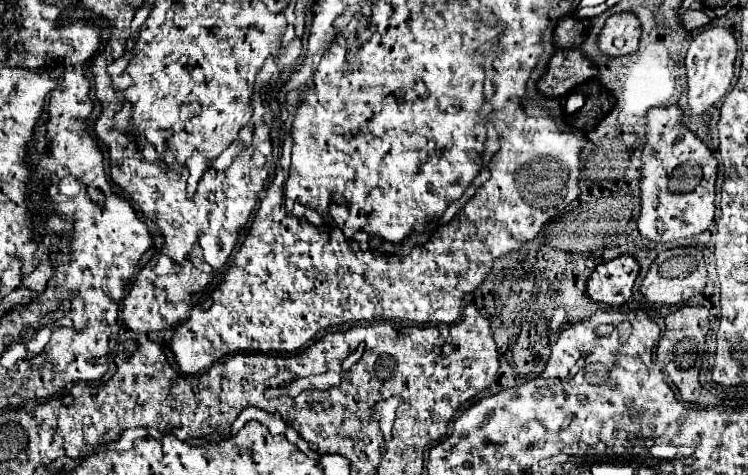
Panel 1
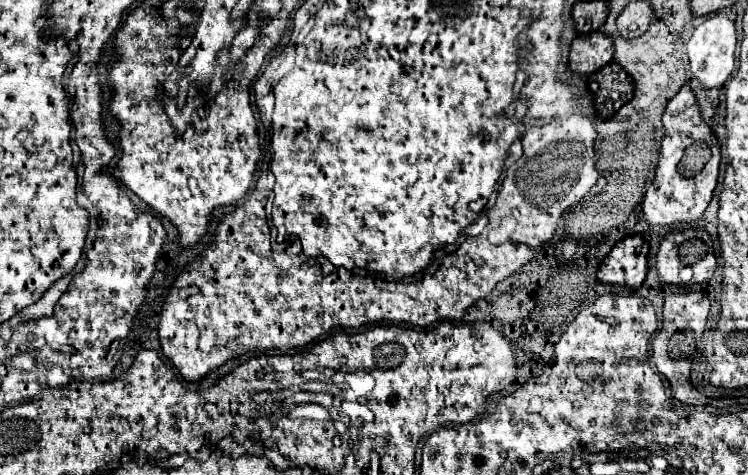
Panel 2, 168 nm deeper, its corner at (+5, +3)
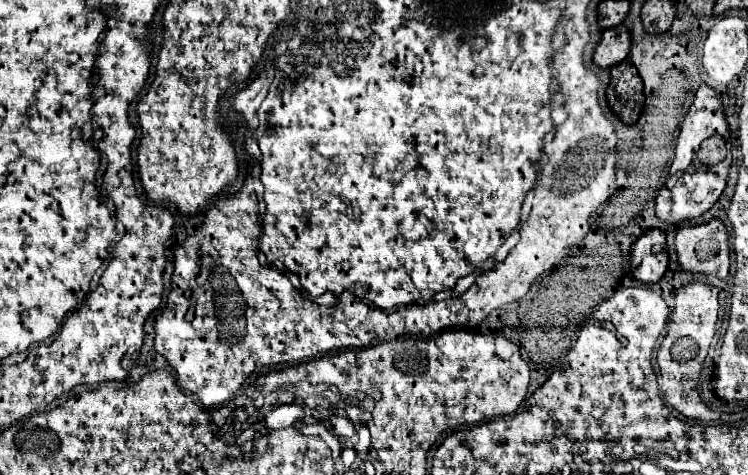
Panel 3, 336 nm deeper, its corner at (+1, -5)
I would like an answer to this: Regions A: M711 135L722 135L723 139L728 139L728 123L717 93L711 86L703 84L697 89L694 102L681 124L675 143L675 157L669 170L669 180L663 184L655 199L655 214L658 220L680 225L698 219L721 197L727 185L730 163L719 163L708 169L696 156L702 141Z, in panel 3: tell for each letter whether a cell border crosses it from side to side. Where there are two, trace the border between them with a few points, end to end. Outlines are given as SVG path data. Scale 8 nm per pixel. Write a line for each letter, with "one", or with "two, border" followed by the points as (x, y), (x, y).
A: one

